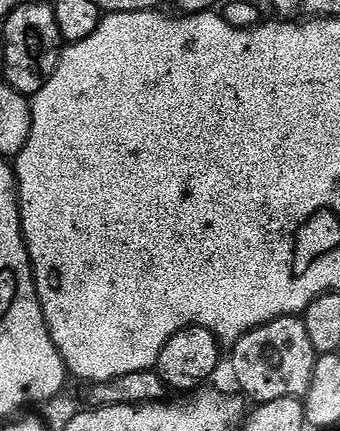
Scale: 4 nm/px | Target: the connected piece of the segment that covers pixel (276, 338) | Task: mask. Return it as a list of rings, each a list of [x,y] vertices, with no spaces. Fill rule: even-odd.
[[[303,318],[271,319],[253,331],[247,331],[240,340],[231,344],[230,351],[232,351],[232,375],[236,378],[237,385],[257,404],[278,398],[303,397],[310,389],[317,353],[314,345],[310,345],[310,336],[306,334]]]

